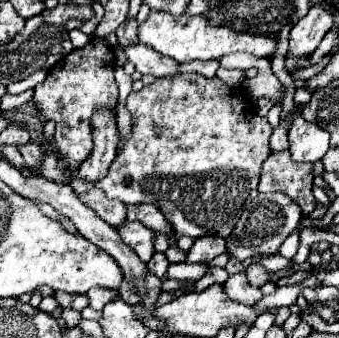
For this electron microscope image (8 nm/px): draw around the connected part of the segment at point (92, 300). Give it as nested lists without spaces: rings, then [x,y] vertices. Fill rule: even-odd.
[[[95,287],[95,289],[89,289],[87,291],[87,297],[89,297],[89,307],[101,311],[109,303],[109,299],[115,299],[117,297],[117,291]]]

